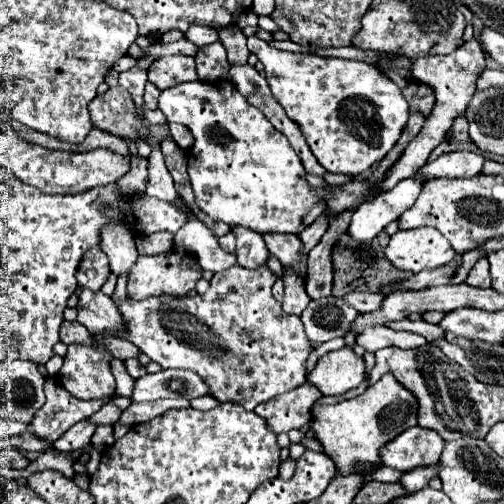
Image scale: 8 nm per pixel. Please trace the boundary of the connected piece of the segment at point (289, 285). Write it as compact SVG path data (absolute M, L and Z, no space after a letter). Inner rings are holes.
M283 268L283 282L285 282L285 296L281 306L287 314L299 316L311 302L311 298L305 292L305 280L299 280L299 276L291 272L291 268Z

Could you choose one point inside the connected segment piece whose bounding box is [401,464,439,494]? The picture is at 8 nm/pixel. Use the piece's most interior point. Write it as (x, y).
(413, 481)

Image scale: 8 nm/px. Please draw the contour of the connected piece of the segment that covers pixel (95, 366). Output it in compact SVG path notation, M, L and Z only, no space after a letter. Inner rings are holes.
M92 335L91 346L71 344L67 348L59 382L69 394L81 400L105 398L115 392L115 378L109 366L113 356L101 344L105 336L109 335Z

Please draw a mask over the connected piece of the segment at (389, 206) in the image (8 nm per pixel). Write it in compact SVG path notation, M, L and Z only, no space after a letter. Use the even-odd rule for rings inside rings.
M407 178L399 182L393 190L361 204L351 218L349 234L359 242L373 240L389 222L397 220L407 208L411 208L423 188L425 180Z

